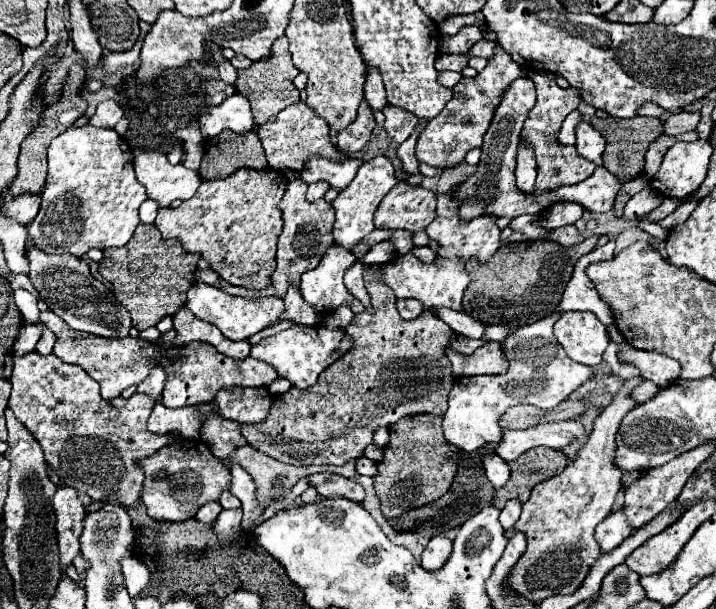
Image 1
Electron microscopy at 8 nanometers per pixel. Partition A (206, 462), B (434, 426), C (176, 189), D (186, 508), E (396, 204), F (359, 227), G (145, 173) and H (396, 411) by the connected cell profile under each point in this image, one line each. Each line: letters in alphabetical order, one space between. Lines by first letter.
A D
B
C G
E
F
H

